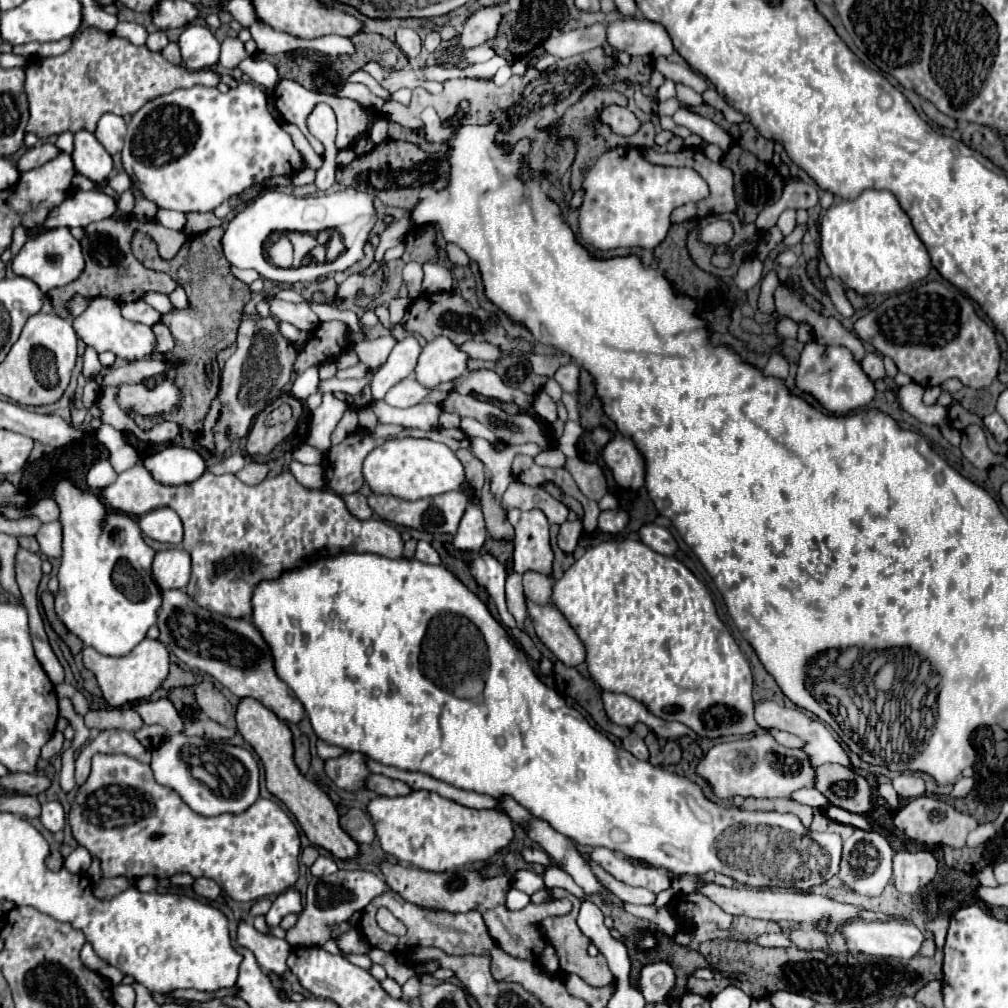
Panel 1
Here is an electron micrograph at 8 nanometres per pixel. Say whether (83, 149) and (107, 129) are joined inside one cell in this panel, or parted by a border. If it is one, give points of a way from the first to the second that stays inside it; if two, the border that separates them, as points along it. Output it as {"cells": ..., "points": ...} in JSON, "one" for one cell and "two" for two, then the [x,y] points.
{"cells":"two","points":[[94,132],[96,139],[98,139],[98,141],[104,146],[104,149],[106,149],[106,151],[112,156]]}

